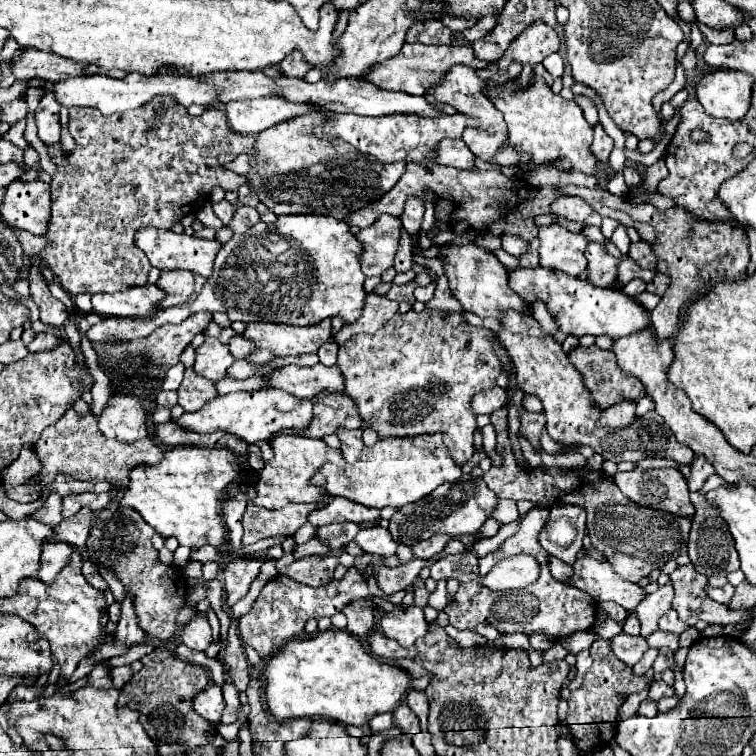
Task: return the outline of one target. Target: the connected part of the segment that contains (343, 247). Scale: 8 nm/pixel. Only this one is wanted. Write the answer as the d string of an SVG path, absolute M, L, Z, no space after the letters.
M280 215L274 223L258 223L246 233L236 233L220 251L214 263L214 273L206 279L202 293L196 297L194 303L184 303L172 309L158 311L154 317L148 319L132 319L132 317L104 317L100 323L92 325L86 337L94 345L104 343L120 343L148 337L156 327L166 323L184 321L190 313L196 311L210 311L210 313L226 313L230 321L270 321L270 323L286 323L286 325L314 325L326 317L340 315L344 323L354 323L364 309L366 291L364 291L364 273L360 269L360 255L362 255L360 241L350 233L350 225L346 221L338 221L334 217L322 215Z

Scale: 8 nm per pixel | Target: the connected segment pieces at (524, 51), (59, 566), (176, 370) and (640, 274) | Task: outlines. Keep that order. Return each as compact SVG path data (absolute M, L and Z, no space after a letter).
M536 21L530 25L520 37L516 37L502 59L498 61L500 73L506 73L512 63L542 63L546 55L558 51L560 39L544 21Z
M48 541L44 545L42 551L42 569L38 571L38 577L42 579L42 583L52 585L56 575L68 565L70 555L72 555L74 547L70 547L68 543L56 543L56 541Z
M176 363L174 367L170 367L166 371L166 377L162 381L162 389L178 389L182 383L182 373L184 373L184 365Z
M628 257L618 265L618 277L616 277L616 281L620 283L620 287L624 287L628 281L632 281L632 279L644 279L644 281L650 281L652 277L654 277L654 273L656 271L644 271L644 269L640 269L638 265L634 265L634 261L628 261Z

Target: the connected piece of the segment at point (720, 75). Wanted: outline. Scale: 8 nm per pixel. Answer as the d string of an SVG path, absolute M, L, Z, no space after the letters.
M718 69L698 83L696 97L708 115L736 121L750 109L752 85L754 77L750 73Z

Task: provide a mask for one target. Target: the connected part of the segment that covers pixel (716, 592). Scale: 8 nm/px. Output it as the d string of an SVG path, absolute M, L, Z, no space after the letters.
M726 583L724 587L712 587L712 585L706 585L706 593L708 595L712 595L718 603L730 603L730 599L732 599L732 585L730 583Z

